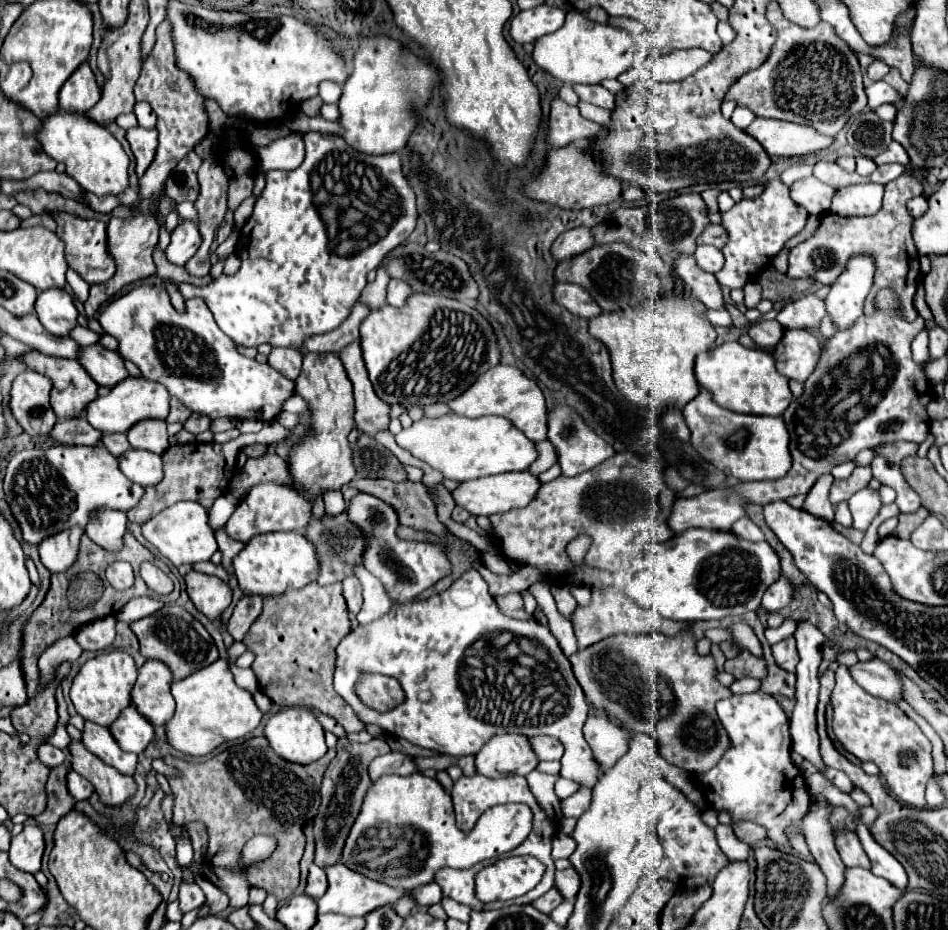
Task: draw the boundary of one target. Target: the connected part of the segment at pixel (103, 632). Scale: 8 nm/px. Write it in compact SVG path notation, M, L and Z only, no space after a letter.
M106 617L96 623L88 623L88 625L80 627L80 631L76 631L74 639L78 641L78 645L82 645L84 651L102 651L116 637L114 625L116 625L114 617Z

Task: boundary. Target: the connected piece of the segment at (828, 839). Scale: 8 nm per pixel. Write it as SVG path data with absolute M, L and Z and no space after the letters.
M816 795L816 811L812 811L806 819L804 819L804 831L806 831L806 843L812 851L812 855L816 857L818 867L822 869L822 873L828 879L828 901L836 899L836 895L840 895L840 889L844 885L844 863L834 847L834 839L832 839L832 831L830 831L830 823L828 823L828 815L830 809L826 807L826 799Z

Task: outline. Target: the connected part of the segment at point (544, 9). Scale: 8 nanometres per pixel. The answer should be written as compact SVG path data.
M540 5L528 11L520 11L510 21L510 35L516 43L534 43L542 35L554 33L560 25L564 25L566 11L550 5Z

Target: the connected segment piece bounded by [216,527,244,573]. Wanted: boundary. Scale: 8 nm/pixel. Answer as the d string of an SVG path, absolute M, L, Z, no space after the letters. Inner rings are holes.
M220 527L220 531L216 531L216 541L222 551L222 565L226 567L228 573L232 573L232 557L244 549L244 543L228 537L226 527Z

